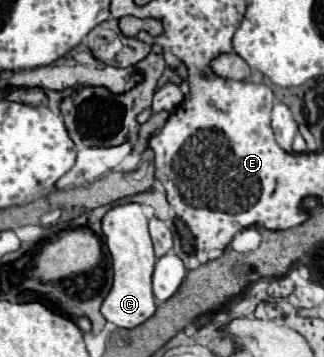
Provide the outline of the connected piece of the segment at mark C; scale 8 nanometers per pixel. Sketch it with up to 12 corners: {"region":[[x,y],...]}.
{"region":[[138,203],[112,207],[102,233],[114,285],[106,321],[134,329],[156,311],[156,257]]}

